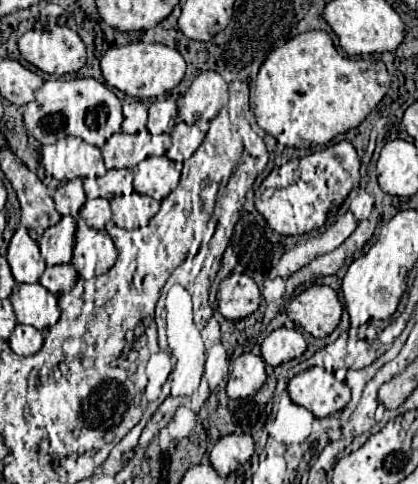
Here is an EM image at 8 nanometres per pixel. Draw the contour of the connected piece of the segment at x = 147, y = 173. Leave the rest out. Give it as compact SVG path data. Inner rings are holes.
M166 155L162 157L146 157L136 165L134 171L134 191L140 195L148 195L156 201L162 201L176 189L180 171L176 163Z

